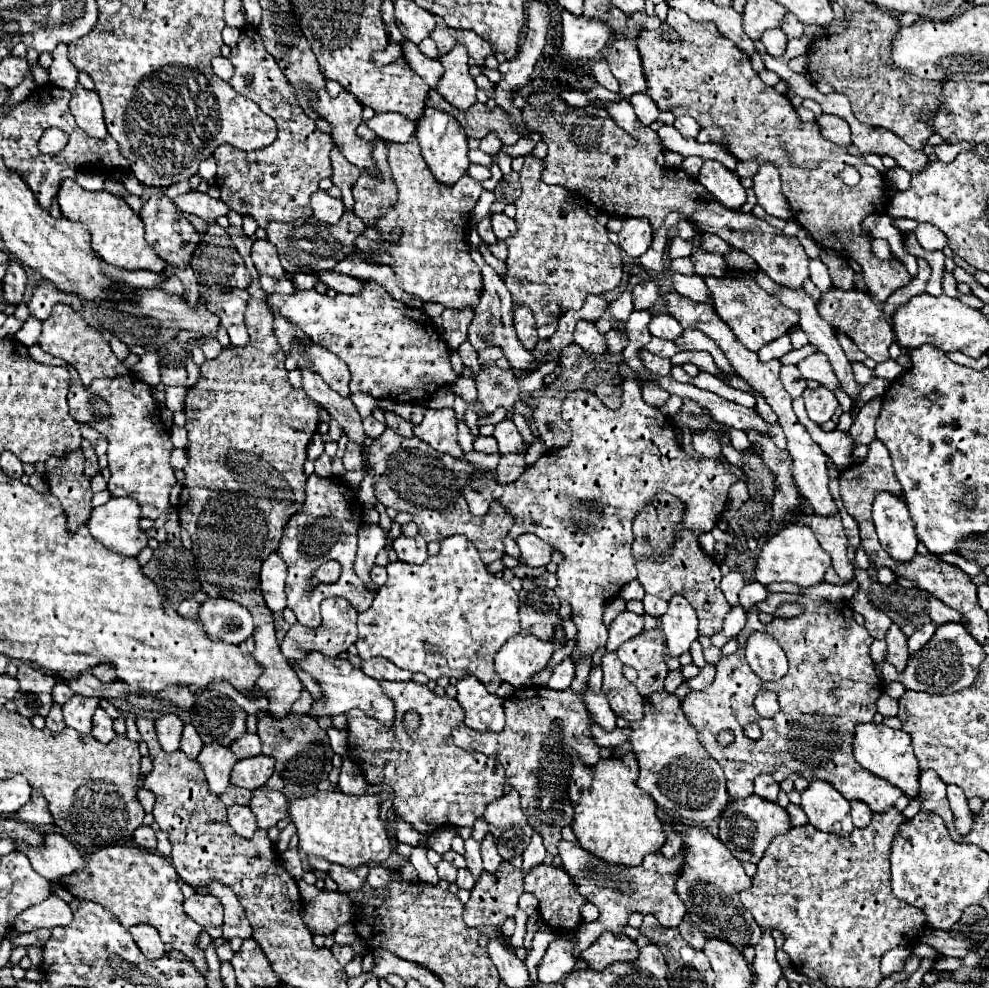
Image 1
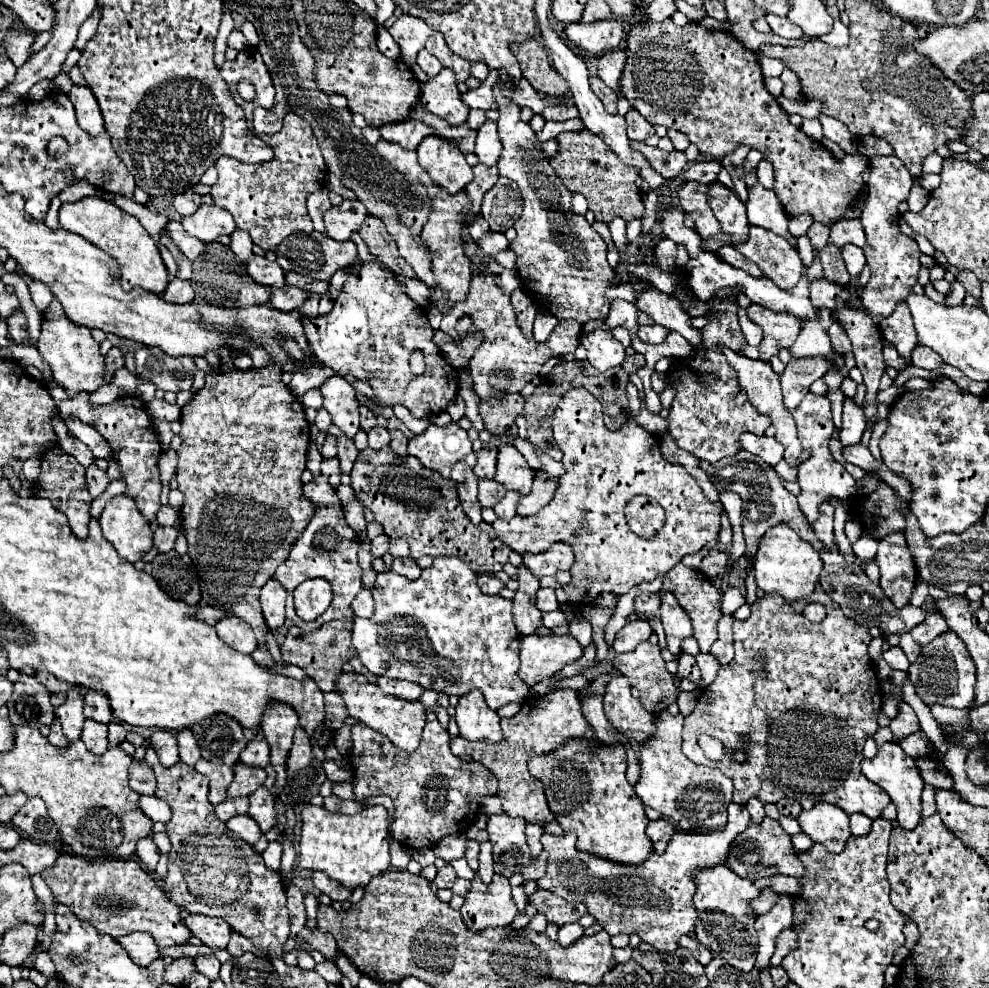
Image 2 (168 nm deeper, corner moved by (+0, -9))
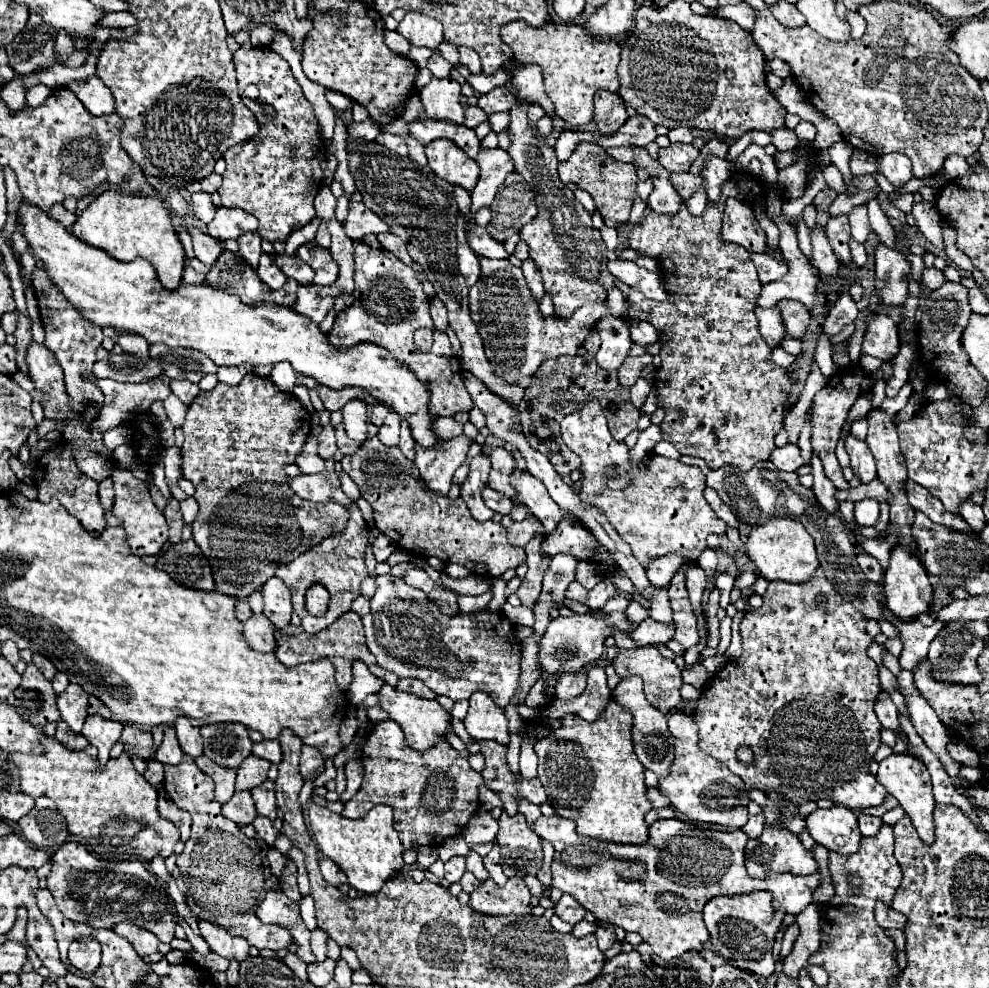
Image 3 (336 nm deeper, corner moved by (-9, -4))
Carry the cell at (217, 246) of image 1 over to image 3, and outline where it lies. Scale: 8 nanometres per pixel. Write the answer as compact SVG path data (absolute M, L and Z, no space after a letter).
M224 251L218 261L212 265L208 273L208 285L216 289L230 291L238 295L244 303L252 305L258 301L270 301L276 305L292 307L296 299L296 291L268 289L256 275L256 271L242 259L238 259L234 253Z

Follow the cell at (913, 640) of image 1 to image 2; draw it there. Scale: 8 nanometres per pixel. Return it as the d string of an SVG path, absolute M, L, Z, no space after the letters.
M931 612L925 622L921 622L917 628L913 628L911 636L919 646L927 646L931 640L935 640L939 634L943 634L947 628L945 618L939 612Z

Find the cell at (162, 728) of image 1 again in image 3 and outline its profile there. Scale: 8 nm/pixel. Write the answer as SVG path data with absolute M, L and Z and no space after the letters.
M166 727L164 729L164 739L162 739L162 745L158 747L156 751L156 759L164 765L176 765L180 763L184 757L184 751L180 749L178 745L178 739L176 739L176 731L172 727Z

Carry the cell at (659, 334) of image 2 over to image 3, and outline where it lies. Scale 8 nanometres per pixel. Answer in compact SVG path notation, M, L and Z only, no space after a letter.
M642 321L642 323L636 323L636 325L630 325L630 339L636 345L648 347L648 345L656 343L660 339L660 335L658 335L658 331L650 323Z

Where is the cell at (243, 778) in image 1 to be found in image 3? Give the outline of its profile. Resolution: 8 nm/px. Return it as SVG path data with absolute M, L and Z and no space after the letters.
M246 757L242 765L238 767L238 777L236 777L236 791L250 791L264 783L268 779L268 769L270 763L260 757Z

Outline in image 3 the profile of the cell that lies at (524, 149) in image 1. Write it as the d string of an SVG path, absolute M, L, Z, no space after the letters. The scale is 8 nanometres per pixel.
M634 115L624 123L624 127L618 129L616 135L602 139L596 131L596 137L598 137L600 147L628 147L628 145L646 147L648 143L652 143L656 139L656 131L654 131L654 125L650 123L650 119L646 119L642 115Z

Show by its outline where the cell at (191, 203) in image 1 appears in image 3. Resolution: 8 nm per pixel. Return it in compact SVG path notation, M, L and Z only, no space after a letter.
M220 207L214 221L208 223L208 233L218 241L238 239L246 231L256 233L258 231L258 219L254 219L254 215L250 215L242 209Z

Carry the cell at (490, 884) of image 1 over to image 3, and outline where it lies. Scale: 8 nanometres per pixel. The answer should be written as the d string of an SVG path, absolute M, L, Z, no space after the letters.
M492 879L482 881L470 893L470 907L484 915L528 915L530 891L522 879L508 879L504 887L498 887Z

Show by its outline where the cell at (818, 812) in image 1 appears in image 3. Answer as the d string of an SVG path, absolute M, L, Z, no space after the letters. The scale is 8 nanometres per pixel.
M834 805L830 809L816 809L814 813L808 815L806 829L814 837L814 841L818 845L824 845L828 851L836 851L836 853L842 853L842 855L852 855L860 847L862 835L860 835L860 829L858 829L858 819L856 819L854 811L850 811L846 807Z

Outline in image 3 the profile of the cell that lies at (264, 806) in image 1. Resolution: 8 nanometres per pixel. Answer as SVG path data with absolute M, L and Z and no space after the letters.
M268 779L262 785L254 787L250 793L252 793L258 815L264 815L268 819L276 819L278 807L276 807L276 797L274 797L274 781Z

